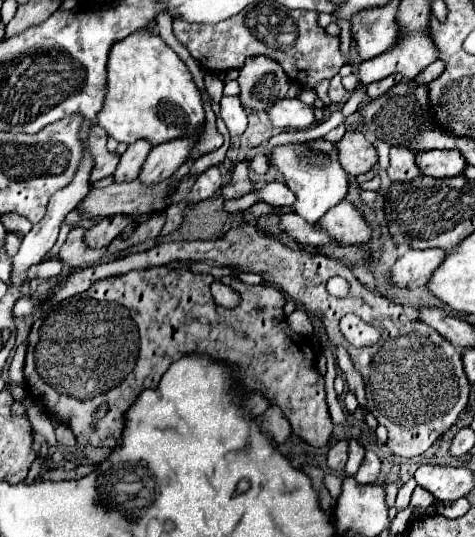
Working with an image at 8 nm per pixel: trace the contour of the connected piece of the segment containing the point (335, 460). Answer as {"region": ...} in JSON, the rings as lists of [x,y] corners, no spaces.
{"region":[[[341,439],[341,441],[337,441],[329,449],[329,453],[327,453],[327,465],[335,473],[341,473],[343,467],[345,467],[345,463],[347,463],[347,439]]]}

